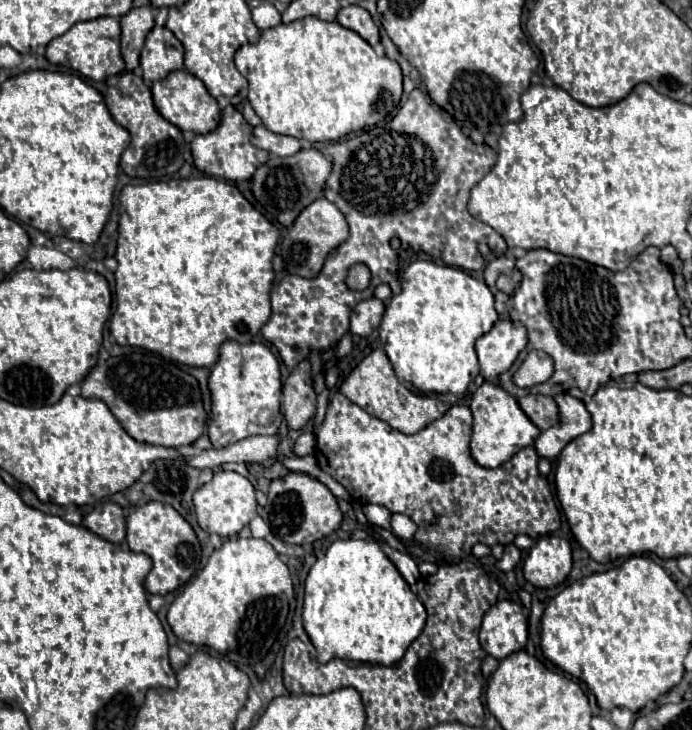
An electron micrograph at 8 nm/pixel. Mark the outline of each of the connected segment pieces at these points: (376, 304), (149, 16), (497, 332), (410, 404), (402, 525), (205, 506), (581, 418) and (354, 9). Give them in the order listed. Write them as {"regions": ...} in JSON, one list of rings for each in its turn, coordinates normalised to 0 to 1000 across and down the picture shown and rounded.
{"regions":[[[[543,405],[523,411],[514,416],[509,436],[506,436],[506,455],[517,460],[532,460],[538,458],[540,449],[549,447],[549,433],[555,430],[555,414],[546,411]]],[[[202,8],[191,11],[185,19],[173,25],[176,38],[176,79],[182,85],[182,96],[194,96],[202,82],[202,66],[208,63],[208,49],[223,38],[223,22],[228,11]]],[[[720,438],[714,449],[688,466],[688,482],[694,493],[694,512],[717,523],[720,512],[731,510],[751,479],[763,471],[763,455],[757,444],[740,438]]],[[[546,477],[535,488],[529,488],[509,507],[509,512],[491,529],[491,537],[503,548],[509,548],[512,553],[517,553],[523,562],[529,562],[532,567],[538,567],[538,570],[561,578],[566,586],[572,586],[572,589],[578,589],[584,595],[601,595],[601,592],[607,592],[621,578],[627,578],[636,570],[642,570],[642,564],[647,562],[647,556],[642,551],[636,551],[632,542],[595,540],[578,523],[572,523],[572,515],[569,515],[569,507],[564,501],[564,493],[561,493],[558,482],[546,479]]],[[[569,704],[566,707],[566,729],[581,740],[592,740],[601,729],[601,718],[595,718],[595,712],[590,712],[581,704]]],[[[327,644],[312,647],[301,663],[289,666],[277,688],[283,696],[289,723],[301,732],[318,732],[321,737],[344,732],[370,707],[370,693],[373,693],[364,660],[347,652],[344,647],[327,647]]],[[[809,540],[801,542],[806,559],[809,559],[809,578],[792,589],[786,589],[775,603],[775,616],[780,625],[792,630],[803,630],[803,625],[812,619],[812,614],[829,603],[832,597],[850,592],[855,586],[853,564],[847,562],[844,551],[824,542]]],[[[500,8],[488,16],[486,25],[497,38],[512,41],[514,47],[520,47],[529,58],[535,58],[535,63],[543,63],[549,58],[549,44],[535,22],[532,14],[520,11],[520,8]]]]}

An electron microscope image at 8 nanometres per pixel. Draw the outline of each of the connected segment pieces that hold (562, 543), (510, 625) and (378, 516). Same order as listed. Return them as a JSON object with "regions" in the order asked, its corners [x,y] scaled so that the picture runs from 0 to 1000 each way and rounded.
{"regions":[[[[786,734],[766,753],[757,767],[757,792],[777,805],[806,803],[827,781],[824,742],[809,734]]],[[[723,822],[699,841],[694,882],[708,899],[725,904],[734,896],[754,890],[760,877],[763,852],[751,827],[740,822]]],[[[532,690],[532,693],[526,693],[526,704],[529,704],[529,712],[532,712],[535,721],[549,721],[549,723],[565,727],[564,712],[566,704],[555,693]]]]}

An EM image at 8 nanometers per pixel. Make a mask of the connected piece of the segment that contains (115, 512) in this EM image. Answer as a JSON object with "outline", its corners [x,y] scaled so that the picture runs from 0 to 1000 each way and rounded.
{"outline":[[[145,688],[118,715],[127,726],[139,729],[145,737],[159,742],[179,742],[182,737],[182,710],[173,690]]]}

